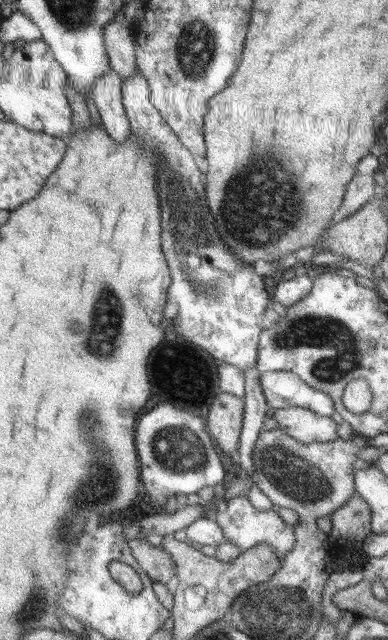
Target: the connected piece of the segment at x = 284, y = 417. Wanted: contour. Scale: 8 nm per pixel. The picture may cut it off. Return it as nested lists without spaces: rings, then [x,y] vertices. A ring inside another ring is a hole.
[[[302,406],[275,409],[271,415],[278,422],[278,429],[300,443],[329,443],[339,439],[338,424],[333,418],[316,414]]]

